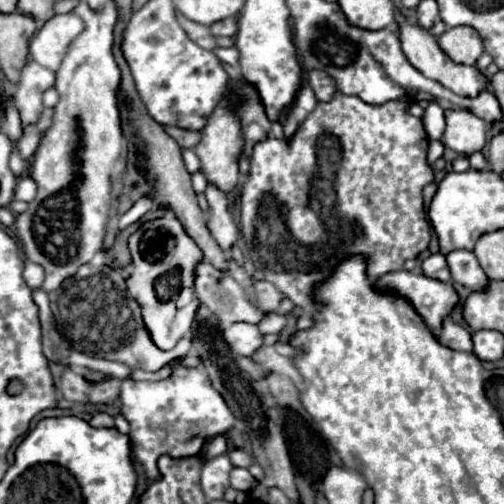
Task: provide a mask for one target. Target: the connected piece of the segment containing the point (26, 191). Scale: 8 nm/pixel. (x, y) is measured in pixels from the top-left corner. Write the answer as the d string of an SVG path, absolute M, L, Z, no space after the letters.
M29 175L21 177L17 183L17 189L15 189L15 199L31 203L35 199L35 193L37 193L37 185L33 183L33 179Z

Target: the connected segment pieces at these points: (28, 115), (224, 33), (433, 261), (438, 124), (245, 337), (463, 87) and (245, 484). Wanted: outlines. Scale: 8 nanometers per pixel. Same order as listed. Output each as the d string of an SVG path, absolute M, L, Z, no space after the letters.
M29 61L21 71L21 81L17 85L17 93L13 97L13 103L21 115L21 125L33 125L41 119L43 93L55 83L55 73L47 67L41 67L39 63Z
M229 17L229 19L221 19L213 23L211 31L217 37L233 37L237 33L237 17Z
M435 253L435 255L429 255L425 261L423 261L423 275L431 277L431 279L437 279L437 281L451 281L451 273L449 273L449 267L445 263L445 257L441 253Z
M429 103L429 107L425 109L423 125L429 139L441 139L445 131L445 119L443 119L443 109L437 103Z
M235 323L227 329L227 343L235 355L251 357L263 345L263 333L257 325Z
M401 21L401 23L397 25L397 31L399 31L401 49L403 49L405 57L409 59L409 63L411 63L417 71L421 71L425 77L439 81L443 87L451 89L453 93L463 95L463 97L473 97L473 95L477 95L479 91L483 91L485 85L489 83L489 79L487 79L481 71L477 71L477 67L453 63L453 61L441 51L441 47L437 45L437 37L431 35L427 29L423 29L423 27L419 27L419 25L411 25L409 21Z
M235 467L235 469L231 471L231 487L237 489L237 491L249 493L251 487L253 487L253 477L251 477L251 473L249 473L247 469Z

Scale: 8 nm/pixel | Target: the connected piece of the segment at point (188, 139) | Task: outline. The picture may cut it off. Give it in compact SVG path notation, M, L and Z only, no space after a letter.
M167 125L165 131L183 147L183 149L193 149L199 141L201 141L201 133L199 131L187 131L175 125Z

